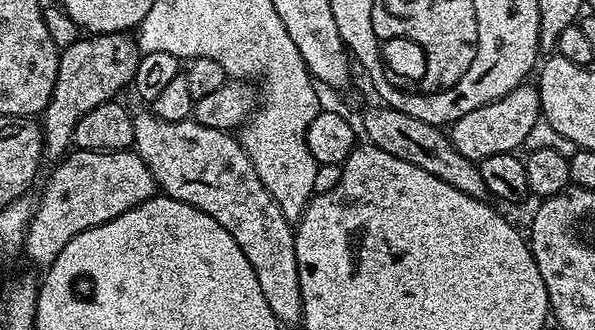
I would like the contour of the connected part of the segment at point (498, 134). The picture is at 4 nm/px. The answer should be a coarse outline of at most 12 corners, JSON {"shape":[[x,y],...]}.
{"shape":[[537,85],[449,123],[474,163],[525,147],[541,118]]}

